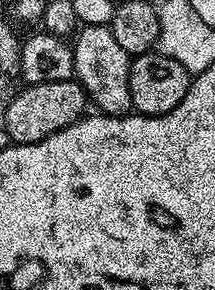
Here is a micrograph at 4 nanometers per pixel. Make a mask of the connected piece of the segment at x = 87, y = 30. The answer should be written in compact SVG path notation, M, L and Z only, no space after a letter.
M82 25L72 41L74 51L74 77L92 102L95 110L108 117L125 117L133 110L132 91L128 91L128 75L130 74L131 54L116 43L116 35L112 35L109 25Z

